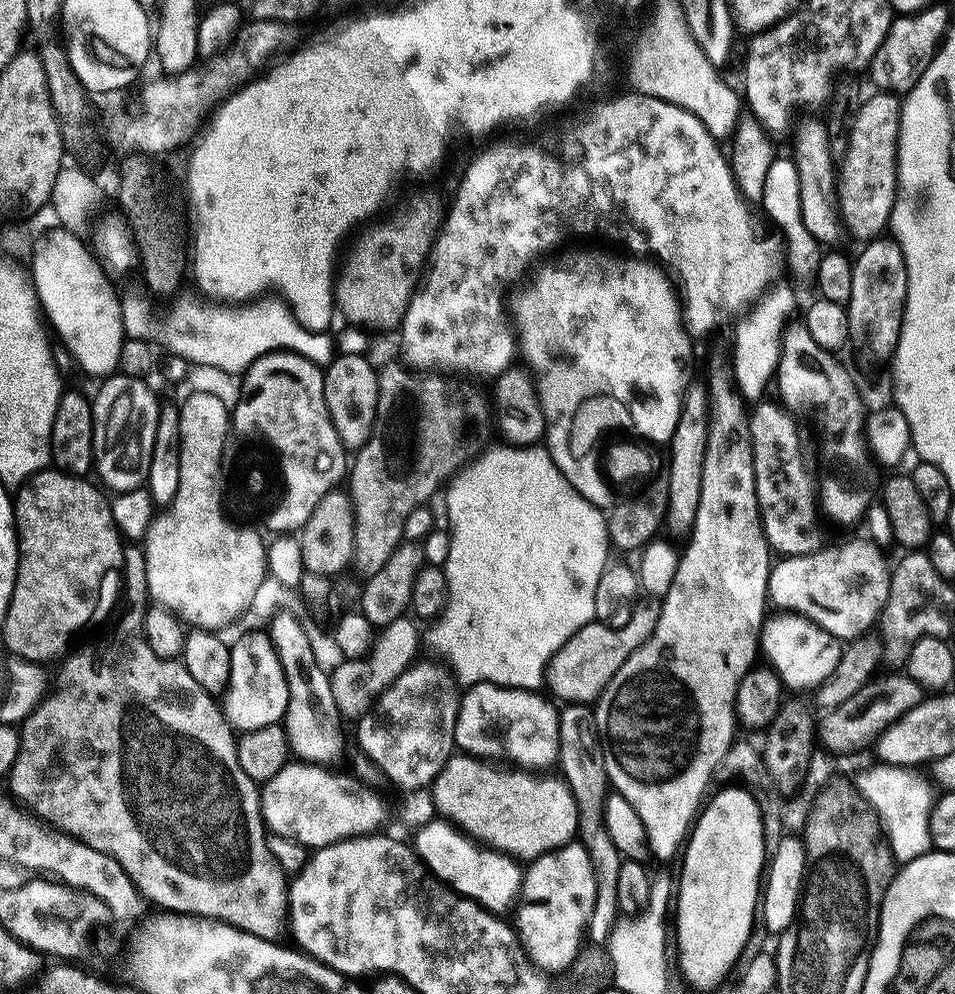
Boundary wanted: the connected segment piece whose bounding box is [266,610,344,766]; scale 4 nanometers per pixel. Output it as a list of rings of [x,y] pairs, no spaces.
[[[277,611],[271,618],[272,625],[266,628],[269,639],[272,640],[274,650],[282,662],[282,670],[286,674],[286,686],[288,687],[288,705],[284,711],[282,726],[289,737],[289,747],[300,754],[301,761],[321,766],[331,765],[331,760],[336,760],[340,756],[340,751],[344,748],[344,736],[340,733],[340,723],[342,717],[335,706],[334,695],[331,694],[331,682],[329,673],[323,672],[314,662],[314,655],[310,650],[310,641],[306,638],[305,631],[299,625],[298,619],[288,611]]]

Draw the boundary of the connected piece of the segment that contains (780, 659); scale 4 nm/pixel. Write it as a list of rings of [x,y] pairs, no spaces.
[[[782,614],[780,618],[767,619],[761,628],[760,648],[785,687],[794,692],[804,692],[802,690],[806,688],[815,689],[833,676],[842,651],[837,638],[808,618],[794,614]]]

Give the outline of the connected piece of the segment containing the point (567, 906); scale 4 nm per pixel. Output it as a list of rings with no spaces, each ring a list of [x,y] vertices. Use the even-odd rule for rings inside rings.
[[[569,842],[527,865],[522,892],[533,900],[516,918],[520,943],[533,964],[547,973],[563,973],[580,953],[595,904],[595,870],[580,842]]]

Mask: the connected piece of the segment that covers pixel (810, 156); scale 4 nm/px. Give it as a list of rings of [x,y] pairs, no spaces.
[[[823,123],[808,124],[800,132],[800,145],[796,148],[796,156],[794,155],[794,163],[796,172],[800,175],[800,205],[802,206],[802,222],[806,226],[806,230],[810,230],[810,234],[822,246],[836,246],[840,239],[846,236],[846,223],[840,212],[840,197],[838,195],[838,176],[834,169],[834,163],[828,149],[827,130]]]

